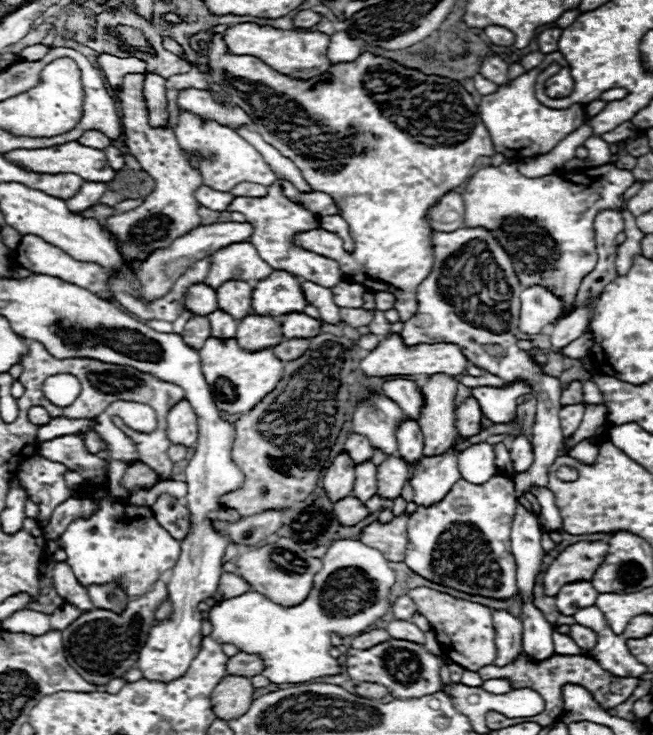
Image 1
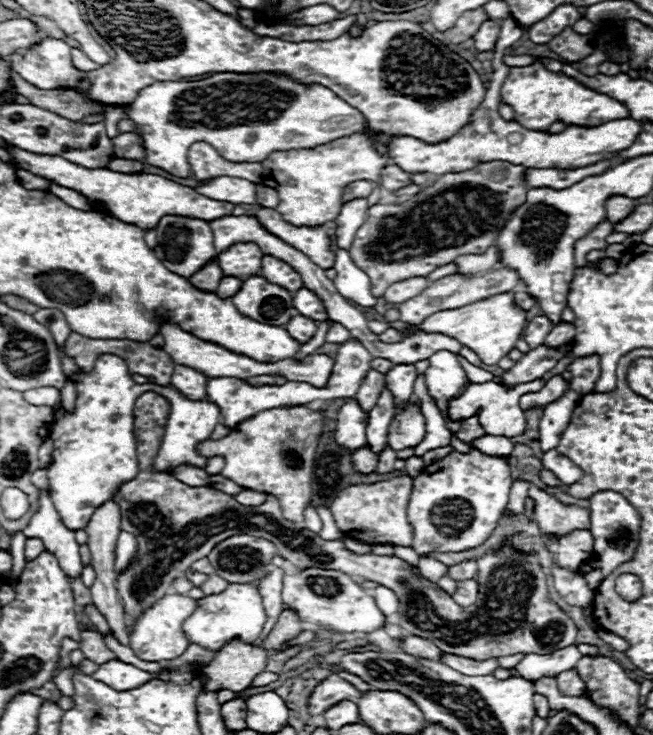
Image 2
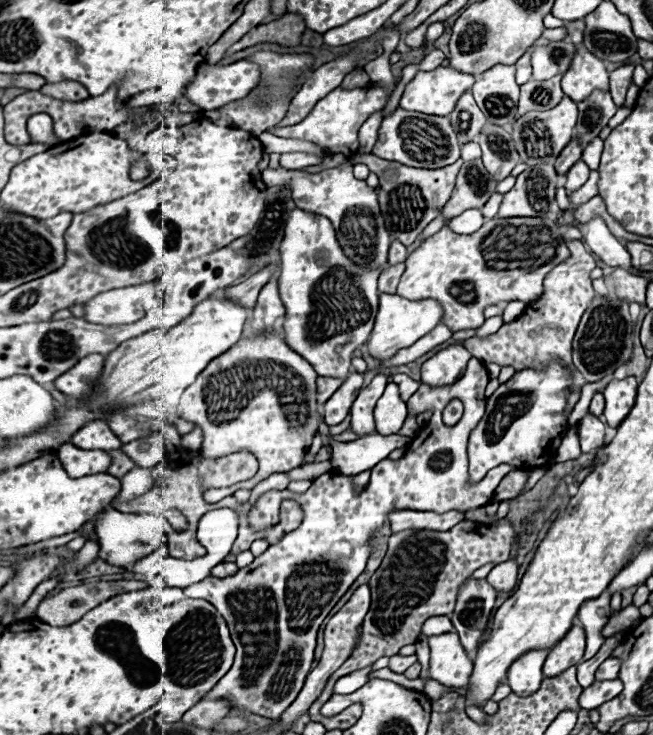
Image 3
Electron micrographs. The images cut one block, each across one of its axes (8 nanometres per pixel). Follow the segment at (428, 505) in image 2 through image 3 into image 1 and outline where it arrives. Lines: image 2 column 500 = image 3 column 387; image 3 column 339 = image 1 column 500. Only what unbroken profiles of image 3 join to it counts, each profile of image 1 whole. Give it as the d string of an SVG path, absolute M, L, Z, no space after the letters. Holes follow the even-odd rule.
M492 476L484 484L470 484L466 480L458 480L446 498L442 498L432 508L418 508L408 520L408 550L404 564L416 572L418 576L454 588L466 594L478 594L484 598L508 600L516 594L516 564L510 550L510 524L516 514L514 502L514 482L506 476Z

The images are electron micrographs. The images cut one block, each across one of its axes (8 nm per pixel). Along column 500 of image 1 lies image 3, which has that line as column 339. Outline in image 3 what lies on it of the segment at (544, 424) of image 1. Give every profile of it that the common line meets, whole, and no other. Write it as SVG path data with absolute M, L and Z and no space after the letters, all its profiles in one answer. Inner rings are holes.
M292 210L280 246L280 298L286 306L284 336L294 352L306 358L318 376L346 378L352 352L364 344L378 314L378 276L382 270L354 266L336 242L328 218Z

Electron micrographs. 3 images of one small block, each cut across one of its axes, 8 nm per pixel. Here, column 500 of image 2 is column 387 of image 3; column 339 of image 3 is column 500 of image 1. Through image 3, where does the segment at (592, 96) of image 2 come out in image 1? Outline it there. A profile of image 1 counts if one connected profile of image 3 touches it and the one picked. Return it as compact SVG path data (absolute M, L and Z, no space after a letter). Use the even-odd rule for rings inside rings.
M550 52L544 56L544 62L538 68L528 70L526 74L512 80L510 86L502 86L496 92L492 92L480 100L480 106L478 106L480 118L490 132L494 148L496 148L496 152L504 154L510 160L548 154L560 140L564 140L568 134L572 134L574 130L578 130L584 124L584 106L582 104L574 104L564 110L554 110L554 108L540 104L534 98L532 84L536 82L538 74L544 68L548 68L552 62L562 64L566 60L560 52Z

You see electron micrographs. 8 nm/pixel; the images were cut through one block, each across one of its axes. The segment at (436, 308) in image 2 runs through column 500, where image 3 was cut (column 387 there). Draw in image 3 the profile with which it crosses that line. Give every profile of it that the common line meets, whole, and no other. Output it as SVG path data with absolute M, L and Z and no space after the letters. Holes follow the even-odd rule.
M404 262L384 268L380 274L380 280L378 280L378 290L386 292L386 294L396 294L396 288L398 288L402 274L404 274Z

